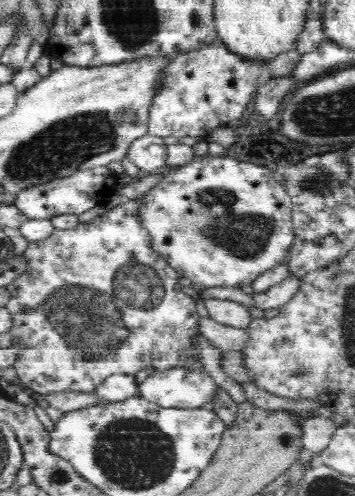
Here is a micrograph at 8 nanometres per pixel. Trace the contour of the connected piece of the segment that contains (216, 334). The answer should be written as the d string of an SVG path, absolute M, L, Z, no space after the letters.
M208 318L199 321L200 335L206 337L210 345L222 351L241 351L248 344L248 331L219 324Z

